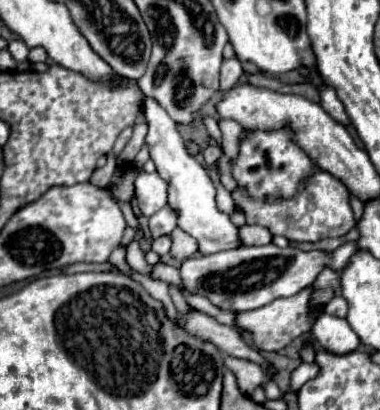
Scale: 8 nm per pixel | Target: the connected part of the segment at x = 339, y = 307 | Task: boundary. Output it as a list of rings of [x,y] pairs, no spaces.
[[[337,293],[329,303],[327,303],[327,307],[325,307],[325,311],[329,313],[329,315],[337,315],[337,317],[345,317],[347,315],[347,301],[345,301],[345,297],[341,295],[341,293]]]

